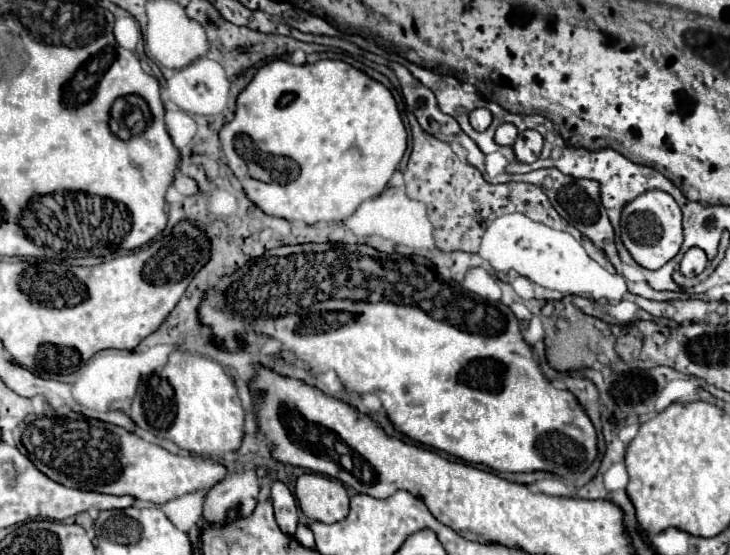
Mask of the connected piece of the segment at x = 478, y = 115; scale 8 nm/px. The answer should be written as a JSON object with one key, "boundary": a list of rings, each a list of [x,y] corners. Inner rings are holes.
{"boundary":[[[475,109],[475,111],[471,111],[469,121],[471,121],[471,125],[473,125],[477,131],[485,131],[485,129],[491,125],[493,115],[491,115],[489,109]]]}

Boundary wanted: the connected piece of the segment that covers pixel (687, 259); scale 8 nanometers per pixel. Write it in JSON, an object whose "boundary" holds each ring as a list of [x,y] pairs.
{"boundary":[[[691,247],[685,255],[683,255],[683,261],[681,261],[681,273],[685,277],[695,277],[699,275],[707,265],[707,255],[703,249],[699,247]]]}

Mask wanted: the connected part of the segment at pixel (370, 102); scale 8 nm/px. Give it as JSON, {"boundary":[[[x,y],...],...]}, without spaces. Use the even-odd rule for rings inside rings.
{"boundary":[[[275,59],[265,63],[251,79],[251,83],[239,93],[237,97],[237,107],[235,107],[235,117],[219,131],[219,139],[221,139],[221,147],[223,153],[227,157],[227,165],[233,171],[233,175],[241,181],[245,195],[267,215],[273,217],[283,217],[287,221],[303,221],[303,223],[319,223],[319,221],[343,221],[347,219],[351,213],[355,213],[355,209],[371,197],[377,197],[385,185],[391,179],[391,173],[397,171],[399,161],[403,157],[407,149],[407,133],[403,127],[403,121],[399,119],[399,111],[397,111],[397,103],[391,95],[391,91],[387,87],[383,87],[379,81],[371,79],[367,73],[351,67],[345,61],[333,61],[333,59],[323,59],[317,63],[305,63],[305,65],[293,65],[289,61],[283,59]],[[257,165],[261,169],[261,173],[265,173],[265,181],[259,181],[251,175],[251,167]]]}

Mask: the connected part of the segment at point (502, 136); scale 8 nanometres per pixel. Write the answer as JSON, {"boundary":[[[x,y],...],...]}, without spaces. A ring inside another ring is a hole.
{"boundary":[[[503,123],[497,129],[497,133],[495,133],[495,141],[499,145],[513,145],[515,139],[517,139],[517,135],[519,135],[519,131],[517,131],[517,127],[513,123]]]}

